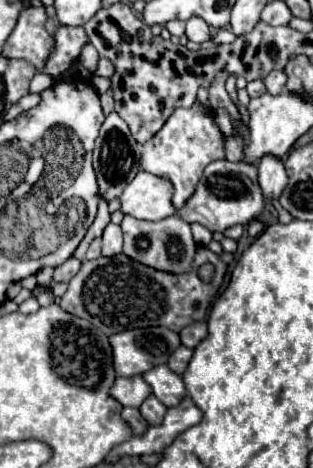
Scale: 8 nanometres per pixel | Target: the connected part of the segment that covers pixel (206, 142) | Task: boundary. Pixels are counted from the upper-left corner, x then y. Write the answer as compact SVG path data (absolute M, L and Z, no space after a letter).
M196 101L192 107L176 109L172 117L164 123L164 127L148 143L144 143L142 169L158 177L170 179L174 185L172 203L176 209L182 209L182 205L192 197L204 167L222 157L224 157L224 133L216 125L214 115L204 111L200 101Z

